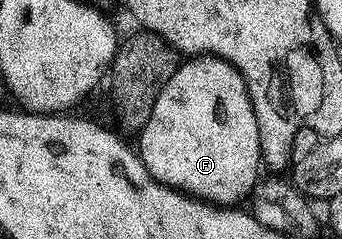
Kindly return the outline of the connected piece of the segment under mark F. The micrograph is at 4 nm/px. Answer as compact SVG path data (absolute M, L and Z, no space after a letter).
M193 55L178 64L159 91L139 140L139 156L147 171L178 194L233 207L259 184L257 172L263 169L259 123L255 123L249 92L237 68L218 57Z

